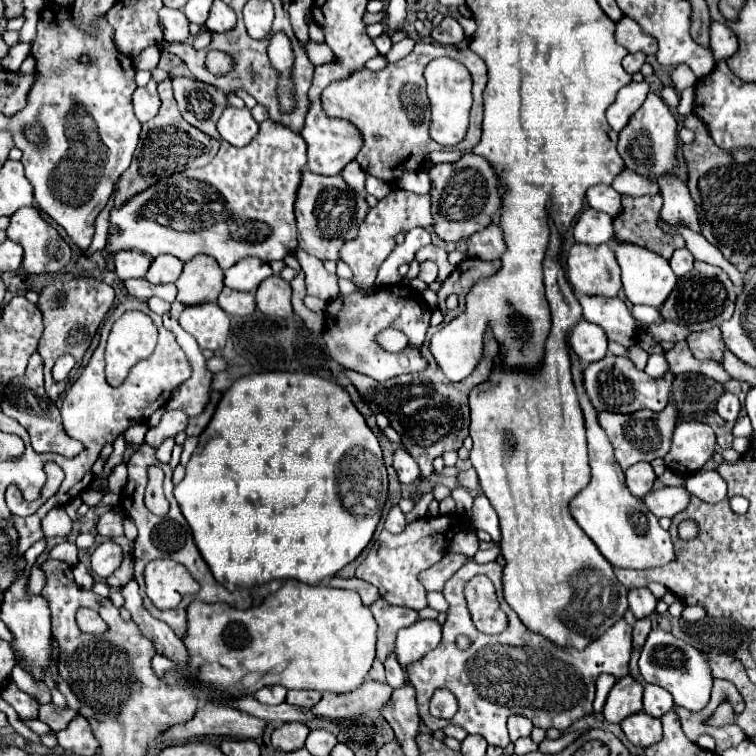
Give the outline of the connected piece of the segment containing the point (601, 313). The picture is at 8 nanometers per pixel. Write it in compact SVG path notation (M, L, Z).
M578 295L578 303L582 307L584 319L600 325L606 331L608 341L622 345L636 343L636 319L620 297Z

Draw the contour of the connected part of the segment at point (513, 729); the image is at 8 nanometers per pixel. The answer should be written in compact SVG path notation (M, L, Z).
M512 715L508 717L508 731L510 731L510 739L516 741L520 737L528 737L532 731L532 721L528 721L524 715Z

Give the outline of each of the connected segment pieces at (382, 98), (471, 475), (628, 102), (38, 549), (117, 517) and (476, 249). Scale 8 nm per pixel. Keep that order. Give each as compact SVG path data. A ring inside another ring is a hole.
M416 43L414 51L396 61L388 63L380 71L356 71L348 79L334 81L322 91L322 107L330 117L342 117L354 123L362 137L364 137L364 147L358 153L356 161L360 167L368 173L374 175L386 183L400 181L404 171L416 171L421 168L427 154L433 151L445 150L449 147L441 147L429 134L430 128L430 106L426 94L426 81L424 81L424 67L436 59L436 57L452 57L468 67L472 73L472 95L474 103L470 109L470 129L460 145L456 149L470 151L480 143L482 135L482 91L486 87L486 65L484 61L470 49L456 51L454 47L444 47L436 43ZM410 103L420 103L424 105L424 119L418 122L416 117L410 117Z
M466 469L466 471L460 471L458 473L458 483L468 489L468 491L478 491L478 477L476 477L476 471L474 469Z
M630 81L628 85L624 85L618 91L616 101L606 111L608 123L616 133L620 133L624 129L624 125L628 125L632 113L636 113L636 109L640 109L640 105L644 103L648 91L650 91L650 87L648 87L646 81L642 81L642 83Z
M44 539L37 541L32 547L30 547L24 554L27 561L27 565L24 569L24 573L27 577L30 576L30 569L33 566L37 557L45 550L46 542Z
M108 509L108 511L100 517L100 521L98 521L98 525L96 525L98 535L102 535L102 537L118 537L118 535L122 535L122 533L124 533L124 529L122 529L122 521L124 521L124 519L126 519L126 517L124 517L120 511Z
M492 223L490 227L486 227L480 233L474 233L468 239L466 253L468 253L468 257L478 257L484 261L498 259L504 253L504 241L502 241L502 231L500 231L498 223Z

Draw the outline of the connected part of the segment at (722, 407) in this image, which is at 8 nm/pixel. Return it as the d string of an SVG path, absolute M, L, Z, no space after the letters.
M726 391L720 395L718 403L716 403L716 411L724 421L736 421L738 413L740 413L740 401L734 393Z

